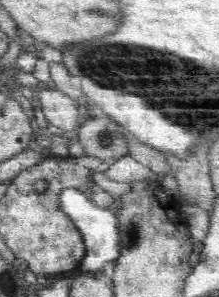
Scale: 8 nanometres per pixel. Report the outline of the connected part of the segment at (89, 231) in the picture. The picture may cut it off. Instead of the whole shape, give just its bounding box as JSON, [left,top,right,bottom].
[61,187,120,273]

